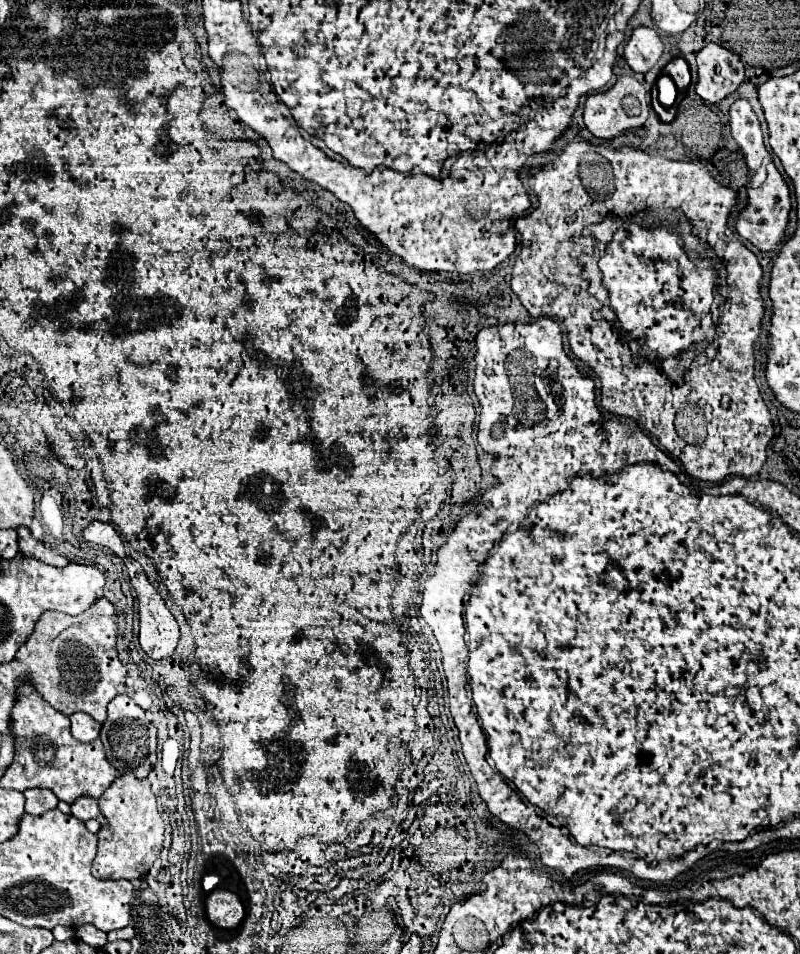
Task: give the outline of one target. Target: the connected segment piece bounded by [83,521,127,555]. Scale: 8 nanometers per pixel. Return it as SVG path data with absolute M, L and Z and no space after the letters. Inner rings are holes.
M93 521L93 523L89 523L89 525L83 529L83 537L85 537L85 541L89 541L91 545L103 545L103 547L111 549L115 555L127 555L121 535L119 535L109 523L103 523L103 521Z

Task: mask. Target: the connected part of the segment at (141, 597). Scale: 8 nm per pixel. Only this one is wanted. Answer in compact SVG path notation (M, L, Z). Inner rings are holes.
M127 557L125 559L125 565L127 565L127 571L129 571L129 577L131 577L131 585L137 593L137 601L139 601L139 619L141 619L141 631L139 631L139 645L141 649L153 657L153 659L165 659L165 657L171 657L175 647L177 647L177 641L179 641L179 627L175 623L175 617L171 615L171 611L165 607L165 601L161 599L161 595L157 593L157 589L149 583L147 575L143 573L141 565Z

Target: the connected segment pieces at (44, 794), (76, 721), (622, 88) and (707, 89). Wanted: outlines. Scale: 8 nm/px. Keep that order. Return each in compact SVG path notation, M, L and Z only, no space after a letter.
M29 789L25 795L25 811L29 815L41 815L45 809L49 811L51 807L57 807L57 797L49 789Z
M73 713L71 717L71 735L81 743L91 743L99 737L101 725L95 723L87 713Z
M619 75L617 83L609 91L587 95L585 111L583 111L587 129L599 139L613 139L615 135L621 135L625 129L641 127L645 123L647 115L649 115L647 91L633 75Z
M707 43L697 53L697 75L697 95L707 103L717 103L739 87L745 79L745 67L729 49Z

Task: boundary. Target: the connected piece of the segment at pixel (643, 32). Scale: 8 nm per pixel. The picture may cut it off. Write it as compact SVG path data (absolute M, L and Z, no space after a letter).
M635 27L625 43L623 57L635 73L647 73L663 53L661 37L653 27Z

